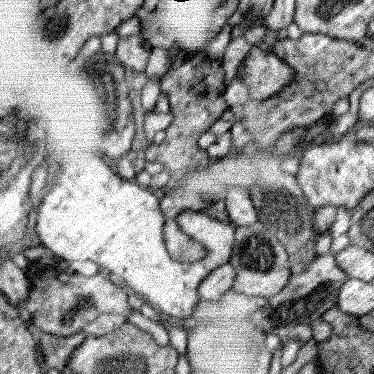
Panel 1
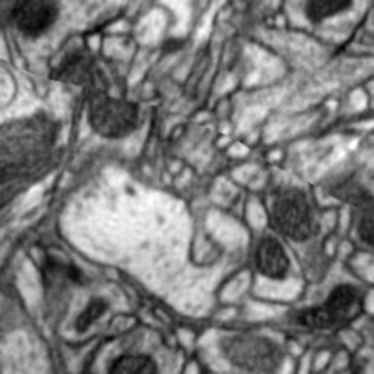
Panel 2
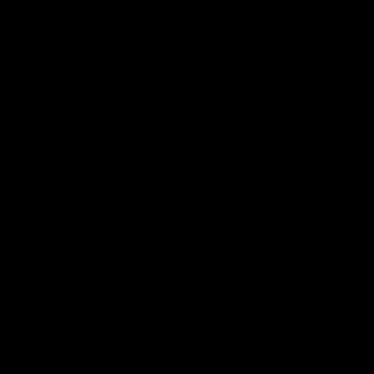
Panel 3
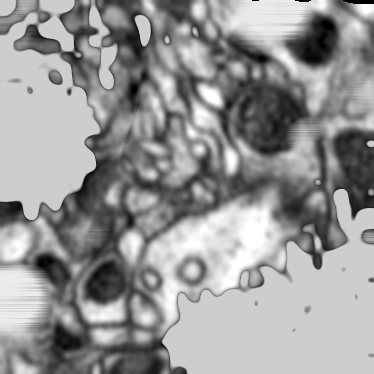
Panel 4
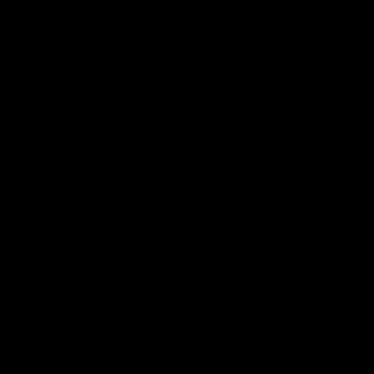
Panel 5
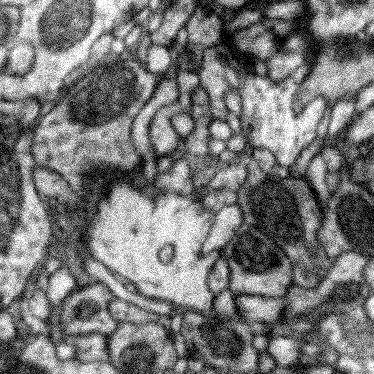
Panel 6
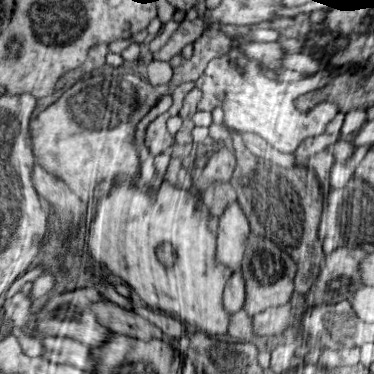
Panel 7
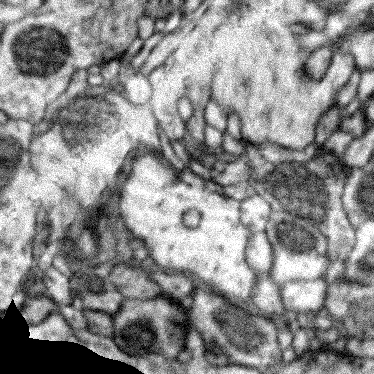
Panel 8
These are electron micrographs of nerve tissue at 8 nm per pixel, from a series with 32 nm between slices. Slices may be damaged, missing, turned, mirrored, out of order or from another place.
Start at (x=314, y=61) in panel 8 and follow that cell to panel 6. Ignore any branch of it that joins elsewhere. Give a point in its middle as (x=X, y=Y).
(x=336, y=68)

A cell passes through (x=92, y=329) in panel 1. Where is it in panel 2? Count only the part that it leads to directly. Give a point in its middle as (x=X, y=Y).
(x=121, y=325)

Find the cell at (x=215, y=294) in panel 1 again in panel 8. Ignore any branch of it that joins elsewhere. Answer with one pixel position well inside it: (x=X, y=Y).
(x=259, y=249)

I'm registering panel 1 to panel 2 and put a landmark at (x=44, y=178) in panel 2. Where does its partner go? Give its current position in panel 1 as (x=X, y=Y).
(x=18, y=185)

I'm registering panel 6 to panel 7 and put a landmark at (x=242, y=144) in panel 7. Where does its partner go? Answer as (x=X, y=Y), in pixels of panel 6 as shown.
(x=254, y=162)

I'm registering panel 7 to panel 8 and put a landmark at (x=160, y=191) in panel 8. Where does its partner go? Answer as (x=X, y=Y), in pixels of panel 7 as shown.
(x=129, y=225)

